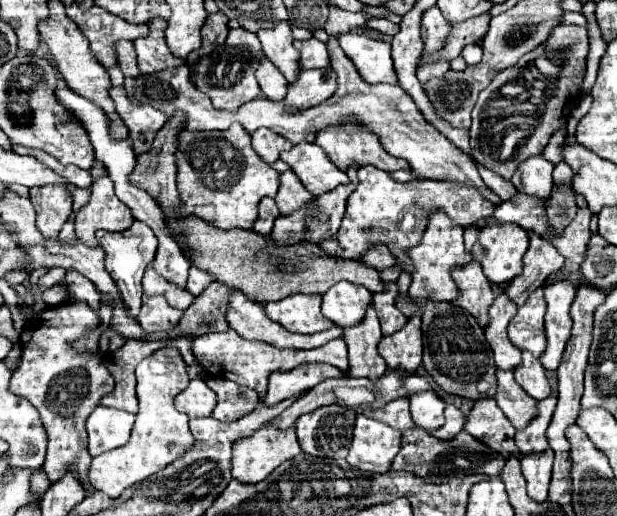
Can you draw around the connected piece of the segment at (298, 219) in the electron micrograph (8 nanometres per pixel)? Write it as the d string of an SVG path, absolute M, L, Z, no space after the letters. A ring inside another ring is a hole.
M310 205L304 209L298 209L296 213L292 215L286 215L286 217L278 217L274 221L274 227L272 227L272 241L276 241L276 245L294 245L294 243L300 243L300 239L304 237L306 229L304 229L304 213L310 209Z

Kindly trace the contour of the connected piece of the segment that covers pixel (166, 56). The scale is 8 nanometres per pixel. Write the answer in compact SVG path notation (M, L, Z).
M154 19L148 23L150 27L150 35L144 39L138 39L134 43L136 53L138 53L138 67L142 73L156 73L156 71L164 71L168 67L176 67L186 63L184 59L172 57L166 41L164 41L164 25L166 21L162 19Z

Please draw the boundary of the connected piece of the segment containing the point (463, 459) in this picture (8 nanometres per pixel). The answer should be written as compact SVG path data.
M414 427L414 429L404 431L402 437L404 437L404 445L400 447L400 453L396 455L396 461L392 461L392 471L416 473L416 477L422 477L424 481L432 481L436 485L450 481L452 477L466 477L466 475L496 477L504 467L504 459L496 451L492 451L484 443L470 437L466 431L458 433L458 437L452 441L442 441L426 433L424 429Z

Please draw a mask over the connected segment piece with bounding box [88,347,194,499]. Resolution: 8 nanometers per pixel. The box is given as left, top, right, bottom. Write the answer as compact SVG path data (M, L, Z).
M162 347L154 355L146 357L136 367L136 379L140 411L136 415L130 441L120 449L112 449L94 457L88 469L90 485L98 491L104 491L112 499L120 497L120 493L132 487L134 483L140 483L146 477L158 473L160 469L170 465L170 461L182 457L194 445L194 437L188 427L188 415L178 413L174 407L174 397L188 387L186 363L180 357L178 349Z

